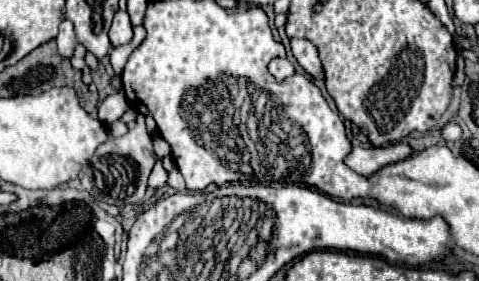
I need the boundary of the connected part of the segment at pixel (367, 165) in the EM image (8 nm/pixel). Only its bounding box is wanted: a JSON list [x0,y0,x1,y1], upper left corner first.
[344,143,412,175]

